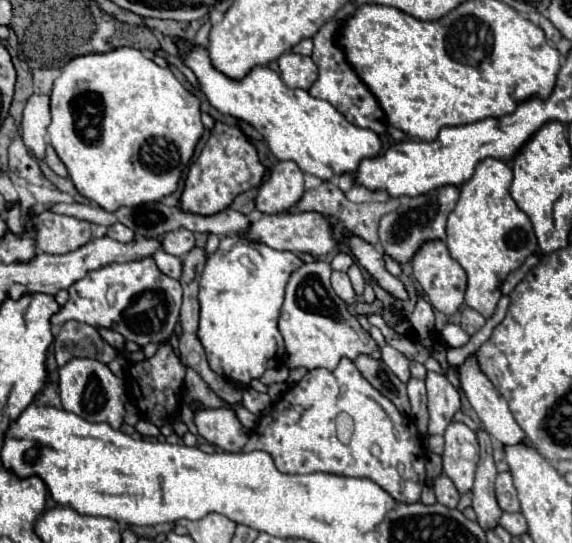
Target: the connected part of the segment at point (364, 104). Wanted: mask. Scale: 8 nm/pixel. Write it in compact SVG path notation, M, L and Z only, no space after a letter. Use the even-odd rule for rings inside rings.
M342 20L336 22L328 22L326 26L320 28L320 32L312 38L314 40L314 52L312 52L312 60L318 66L318 80L312 84L312 88L308 90L314 98L322 98L330 104L334 104L334 108L338 108L338 112L354 126L358 128L368 128L376 134L384 134L386 132L386 118L384 112L378 104L378 100L374 98L374 94L366 88L366 84L358 78L358 74L352 70L352 66L346 62L346 56L342 52L342 48L334 42L338 28L342 26Z

